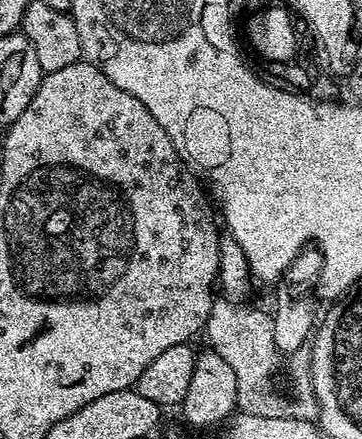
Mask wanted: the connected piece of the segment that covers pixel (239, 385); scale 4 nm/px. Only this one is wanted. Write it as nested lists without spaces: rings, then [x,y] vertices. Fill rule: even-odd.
[[[230,301],[219,302],[212,309],[210,320],[204,328],[205,338],[210,338],[209,346],[224,361],[228,361],[229,367],[236,372],[236,393],[238,394],[238,407],[247,415],[256,417],[284,417],[293,415],[302,417],[307,414],[306,407],[302,403],[310,403],[314,398],[314,386],[310,380],[310,357],[305,350],[293,352],[290,359],[290,391],[294,399],[285,399],[280,392],[274,388],[274,374],[278,371],[278,358],[280,352],[276,345],[276,333],[274,332],[274,316],[269,310],[257,311],[254,307],[242,307],[246,305],[235,305]]]

